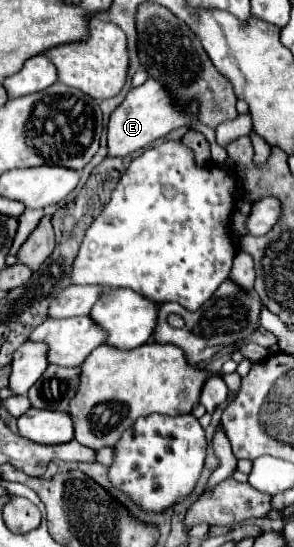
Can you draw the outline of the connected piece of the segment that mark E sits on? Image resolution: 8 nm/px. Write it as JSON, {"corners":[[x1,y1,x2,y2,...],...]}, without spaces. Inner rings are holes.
{"corners":[[148,79,144,85,130,89,126,99,110,115,110,121,108,121,108,155,110,157,130,155,130,153,140,151,140,149,152,145,154,141,162,139,172,129,188,127,188,125,194,127,192,115,190,113,182,115,182,111,178,111,178,107,174,107,174,103,170,101,164,87,158,81]]}

